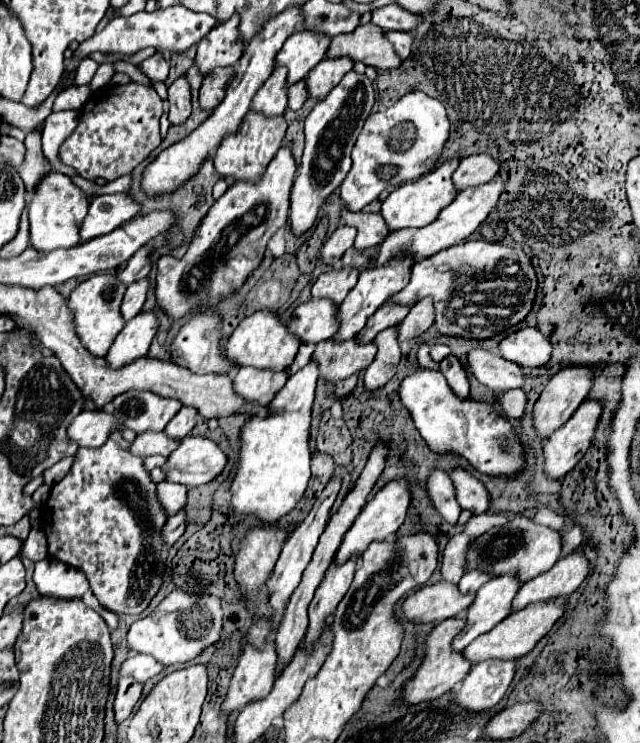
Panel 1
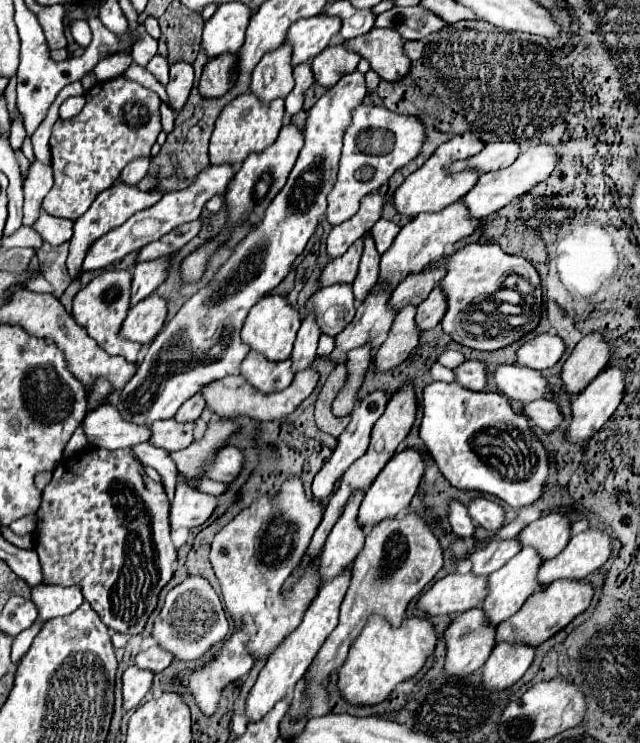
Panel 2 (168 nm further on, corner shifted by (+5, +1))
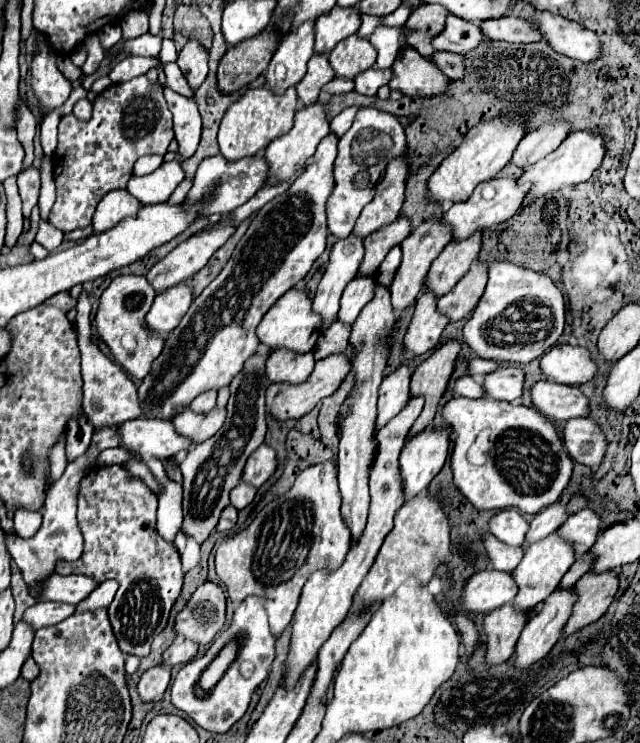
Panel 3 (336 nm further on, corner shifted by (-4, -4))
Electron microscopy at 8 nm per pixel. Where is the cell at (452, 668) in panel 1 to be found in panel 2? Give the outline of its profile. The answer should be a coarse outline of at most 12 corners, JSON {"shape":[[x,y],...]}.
{"shape":[[483,610],[455,616],[443,632],[443,674],[467,676],[495,648]]}

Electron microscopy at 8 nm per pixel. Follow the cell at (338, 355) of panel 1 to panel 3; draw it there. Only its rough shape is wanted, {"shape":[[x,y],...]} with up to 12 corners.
{"shape":[[430,217],[402,243],[390,285],[394,311],[412,305],[430,263],[452,241],[442,217]]}

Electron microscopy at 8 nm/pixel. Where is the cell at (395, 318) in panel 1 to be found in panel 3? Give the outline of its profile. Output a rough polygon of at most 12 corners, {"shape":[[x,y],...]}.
{"shape":[[484,229],[450,241],[426,287],[448,293],[478,257]]}

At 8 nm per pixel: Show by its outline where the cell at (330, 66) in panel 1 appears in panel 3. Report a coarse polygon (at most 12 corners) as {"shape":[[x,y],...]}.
{"shape":[[352,35],[330,53],[338,77],[354,79],[376,61],[368,39]]}

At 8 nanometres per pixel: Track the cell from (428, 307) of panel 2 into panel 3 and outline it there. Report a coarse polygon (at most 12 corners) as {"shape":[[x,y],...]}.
{"shape":[[478,261],[444,297],[440,313],[464,319],[482,297],[488,265]]}

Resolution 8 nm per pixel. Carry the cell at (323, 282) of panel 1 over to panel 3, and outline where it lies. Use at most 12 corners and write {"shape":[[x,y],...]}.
{"shape":[[408,217],[382,225],[364,239],[358,275],[376,273],[386,253],[412,231]]}

